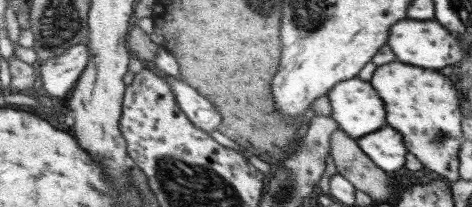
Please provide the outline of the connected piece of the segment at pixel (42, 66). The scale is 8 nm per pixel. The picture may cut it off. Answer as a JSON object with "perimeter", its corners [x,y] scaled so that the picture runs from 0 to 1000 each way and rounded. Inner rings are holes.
{"perimeter":[[[178,213],[148,227],[123,275],[81,309],[78,353],[91,396],[91,430],[110,478],[127,483],[161,420],[191,295],[191,232]]]}

